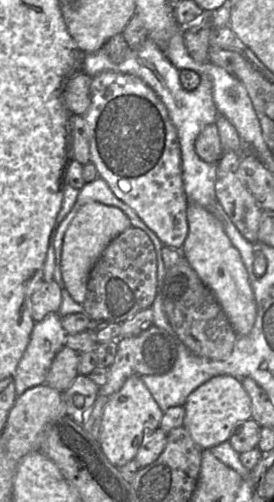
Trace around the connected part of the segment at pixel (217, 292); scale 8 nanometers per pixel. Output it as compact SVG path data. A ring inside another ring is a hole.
M188 203L189 231L181 248L202 282L213 292L238 336L251 332L257 316L257 304L249 275L239 250L227 236L221 221L207 208Z

